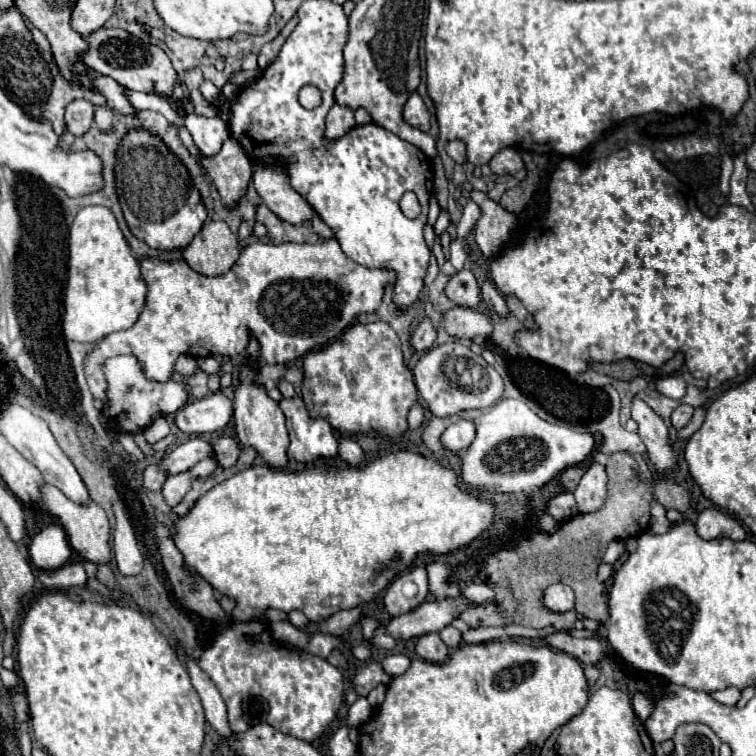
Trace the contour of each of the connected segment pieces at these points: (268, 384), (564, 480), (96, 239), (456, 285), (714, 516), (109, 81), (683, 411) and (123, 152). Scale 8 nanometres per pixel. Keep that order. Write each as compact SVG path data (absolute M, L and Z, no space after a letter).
M262 365L256 373L256 383L264 389L274 389L276 381L284 375L284 365Z
M574 465L574 467L566 467L560 475L558 481L564 485L564 491L574 491L578 479L584 475L584 467L582 465Z
M106 207L80 209L70 227L68 279L62 313L64 337L80 343L96 343L114 331L130 329L144 307L144 297L146 283L140 275L140 265L132 257L112 211Z
M468 269L458 271L454 277L450 277L446 295L462 307L476 307L480 301L480 287L476 283L476 277Z
M720 509L702 511L696 521L696 533L706 541L722 537L728 537L732 541L742 541L746 537L744 527L732 515L722 513Z
M80 75L80 83L84 87L88 87L88 89L90 87L98 87L102 91L102 95L106 97L108 107L118 109L124 115L132 115L134 113L134 107L130 105L128 97L124 95L124 87L120 83L116 83L112 77L104 77L104 75L96 75L96 77Z
M680 403L674 413L672 413L672 425L676 429L682 429L686 427L686 423L692 419L692 413L694 413L694 407L692 405L686 405L686 403Z
M148 129L128 131L116 151L116 193L124 219L134 237L156 249L186 247L208 217L200 191L194 187L184 163L170 151L160 135Z

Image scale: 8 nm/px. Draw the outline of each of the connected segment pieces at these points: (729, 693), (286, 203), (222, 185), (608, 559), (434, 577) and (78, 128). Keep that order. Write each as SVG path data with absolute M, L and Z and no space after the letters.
M726 687L724 691L712 691L712 693L708 693L708 695L710 695L712 699L716 699L718 703L732 707L732 705L736 705L736 701L740 699L740 689L738 689L738 687Z
M272 165L256 171L254 187L272 211L292 225L308 221L314 215L312 207L304 203L302 195L298 191L292 191L292 185L288 183L288 175L284 175L282 165Z
M231 136L223 143L218 155L200 161L200 165L212 177L212 183L226 205L232 205L246 193L252 169L248 155L240 151L240 144Z
M612 541L612 543L608 543L608 549L604 551L604 555L602 555L602 563L614 563L618 557L620 557L620 553L624 551L624 543L622 541Z
M432 561L428 565L428 581L430 581L430 593L438 599L448 595L460 595L458 585L448 583L448 569L442 561Z
M76 99L66 107L66 129L74 135L80 137L84 135L94 119L94 105L86 99Z

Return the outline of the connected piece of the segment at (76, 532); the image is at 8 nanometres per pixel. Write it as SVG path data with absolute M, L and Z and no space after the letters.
M48 483L40 485L40 495L42 495L42 507L52 513L54 517L60 519L60 525L66 529L70 545L88 561L92 563L108 563L112 557L110 551L110 525L108 525L108 517L104 513L104 509L88 499L88 503L72 503L72 499L68 499L58 487L52 487Z

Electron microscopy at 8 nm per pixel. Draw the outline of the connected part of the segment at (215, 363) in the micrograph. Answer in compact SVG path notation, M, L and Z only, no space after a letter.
M204 357L204 359L198 359L198 365L202 371L206 371L208 375L216 375L220 373L220 361L214 359L214 357Z

